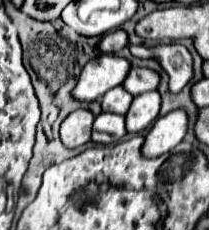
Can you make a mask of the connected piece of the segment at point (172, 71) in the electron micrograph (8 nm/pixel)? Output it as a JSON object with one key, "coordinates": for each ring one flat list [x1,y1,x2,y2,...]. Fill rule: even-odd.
{"coordinates":[[161,44,161,46,131,46,129,48,135,58,141,60,157,60,163,72,169,76,169,90,181,92,181,88,191,80,193,68,191,68,191,54,181,44]]}

